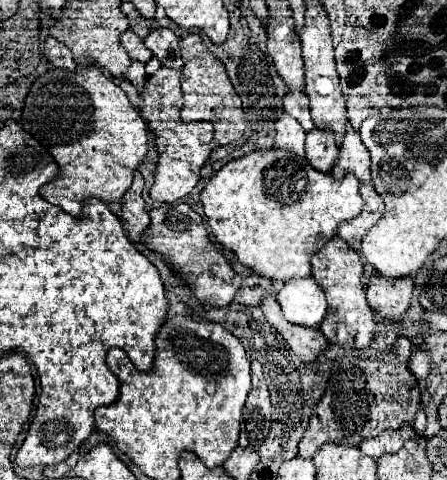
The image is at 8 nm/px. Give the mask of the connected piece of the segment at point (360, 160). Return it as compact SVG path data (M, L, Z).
M347 123L347 131L345 131L345 137L343 137L343 143L339 145L339 155L337 155L335 167L331 169L331 175L335 179L343 179L343 175L347 171L351 171L351 173L355 173L355 177L359 181L369 183L371 181L369 165L371 165L369 151L361 143L359 133L351 127L351 123Z

